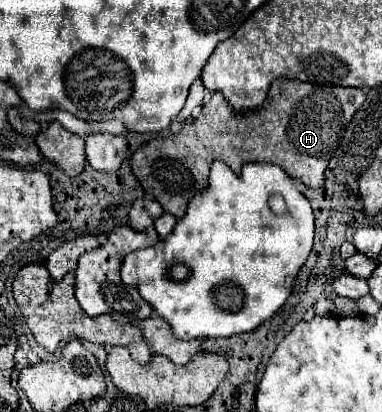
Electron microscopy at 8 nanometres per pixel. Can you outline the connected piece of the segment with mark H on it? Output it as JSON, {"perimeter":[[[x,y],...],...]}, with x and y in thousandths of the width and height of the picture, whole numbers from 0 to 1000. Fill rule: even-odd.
{"perimeter":[[[730,189],[709,204],[704,238],[678,267],[631,277],[579,248],[579,257],[510,286],[495,301],[495,320],[374,350],[348,374],[343,403],[380,466],[416,485],[427,510],[458,529],[474,529],[495,485],[542,456],[547,408],[563,388],[589,393],[615,422],[647,393],[715,393],[798,451],[840,456],[851,408],[893,350],[908,301],[950,248],[955,228],[940,214],[777,204],[777,194]]]}

